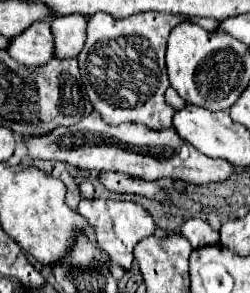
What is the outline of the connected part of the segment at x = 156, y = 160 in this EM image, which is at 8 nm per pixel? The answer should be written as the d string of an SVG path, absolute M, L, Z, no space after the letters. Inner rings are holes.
M91 112L83 122L73 124L69 128L61 126L47 136L25 138L31 158L43 160L59 160L83 170L105 170L105 172L123 172L143 180L159 180L159 178L173 178L185 180L195 184L209 184L225 180L233 166L225 160L213 160L203 156L193 146L189 146L181 136L177 136L175 128L165 130L151 130L143 124L119 124L111 126Z

